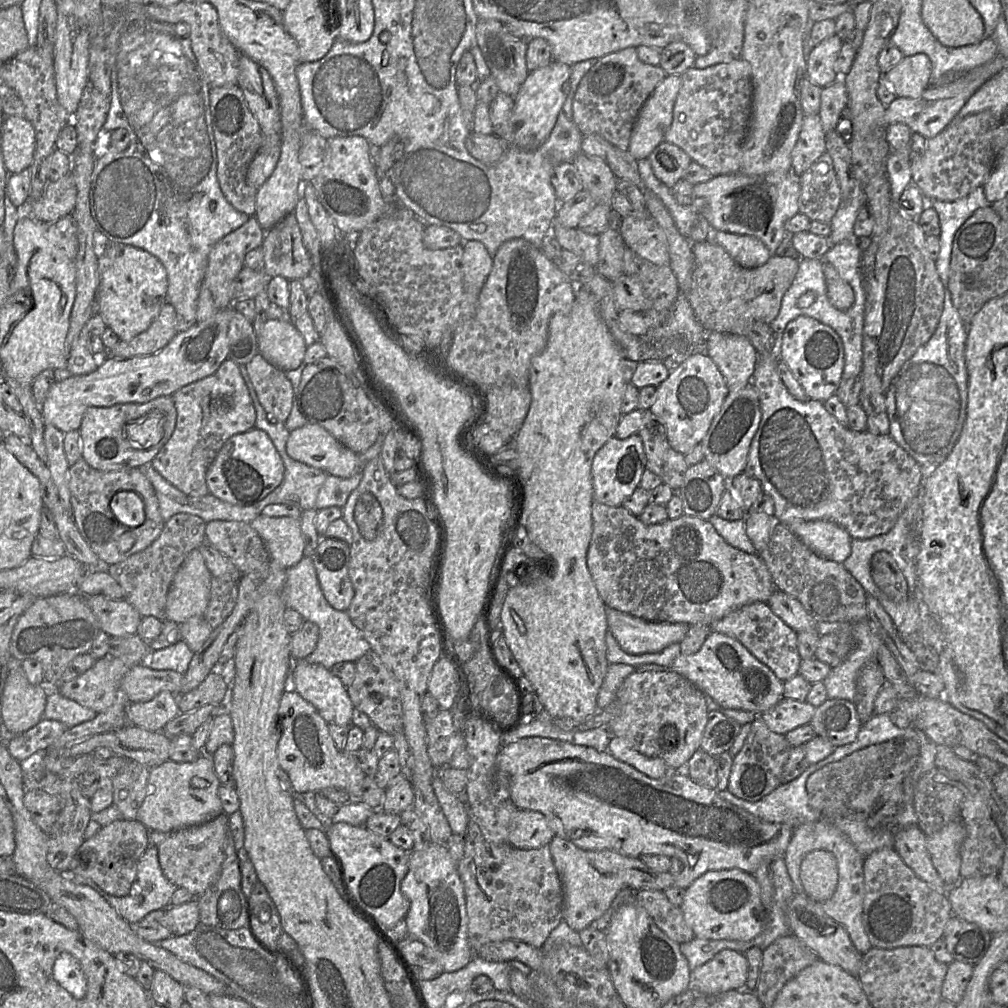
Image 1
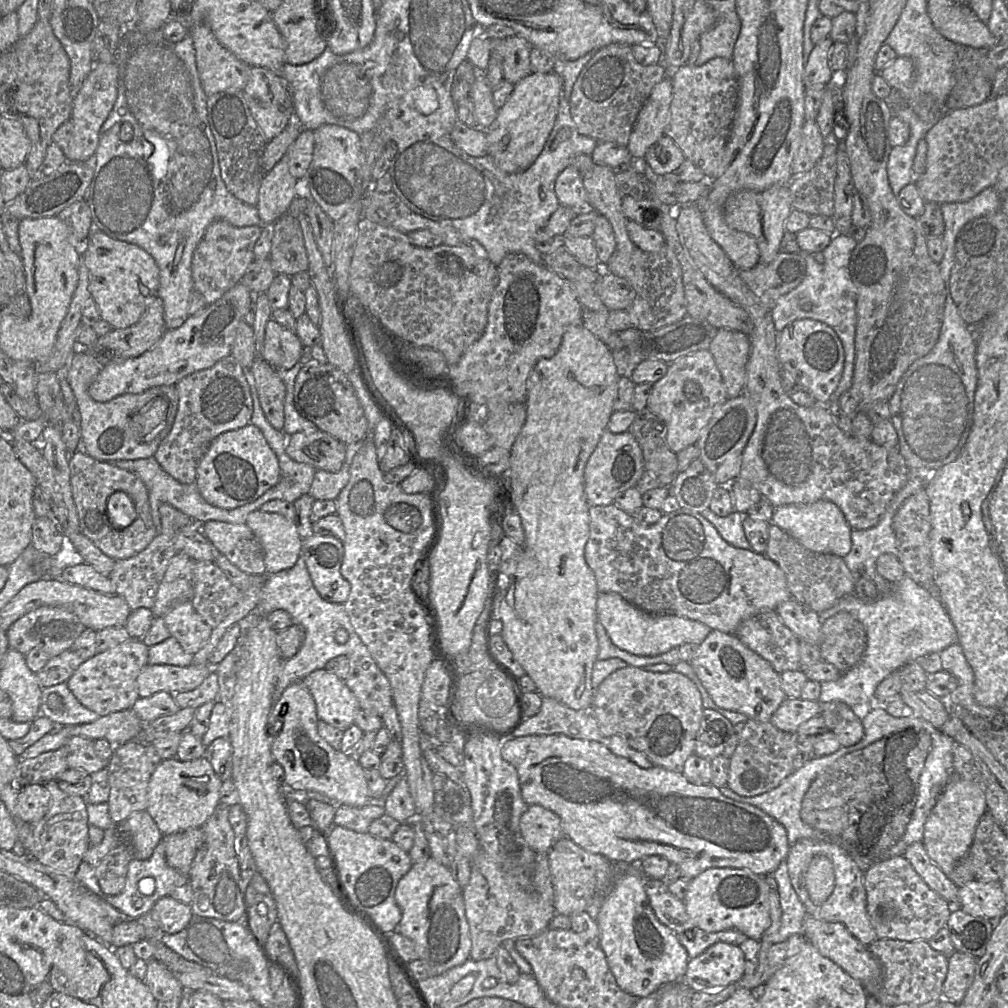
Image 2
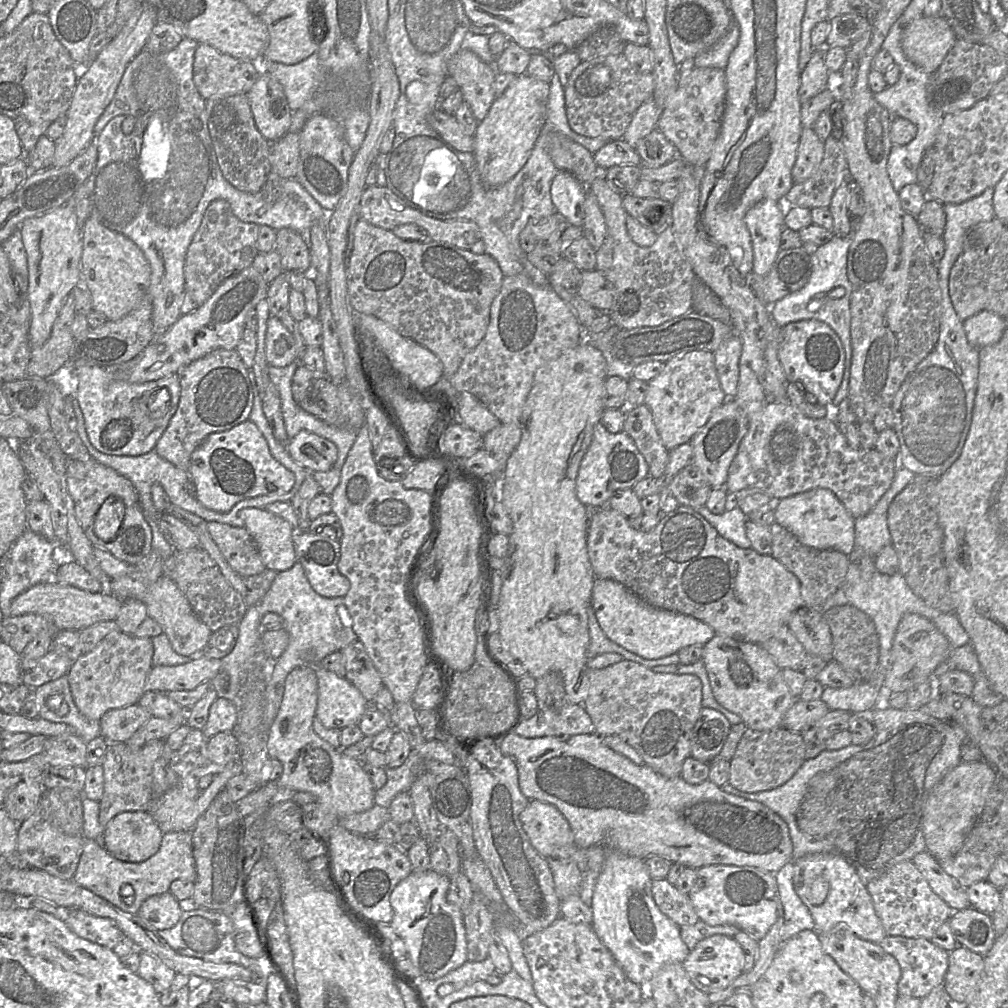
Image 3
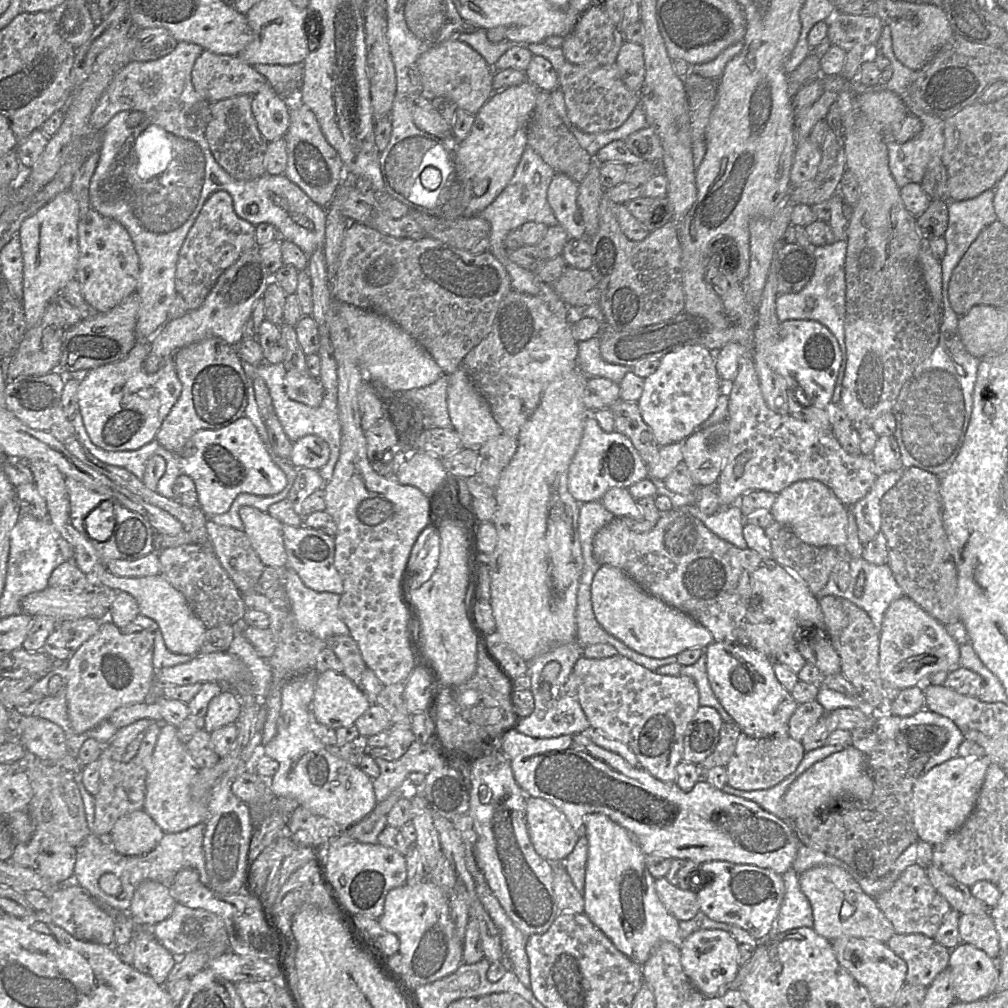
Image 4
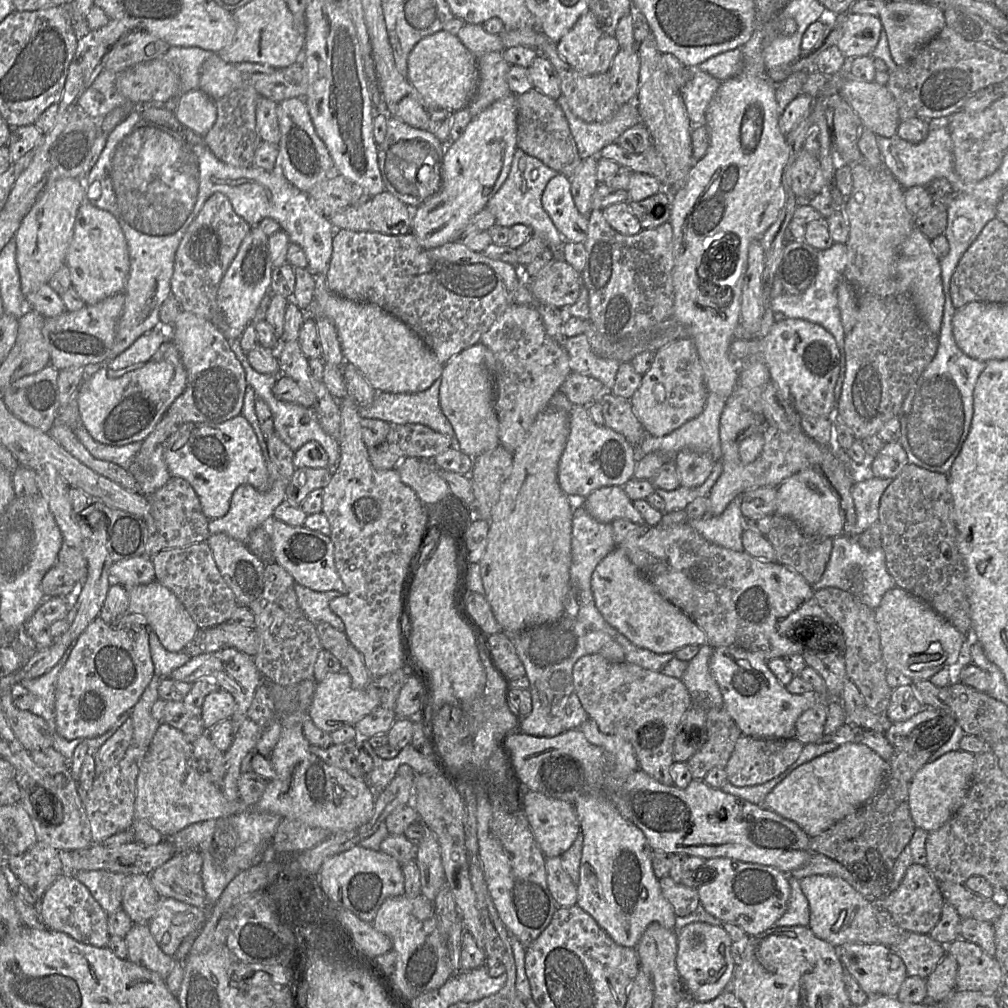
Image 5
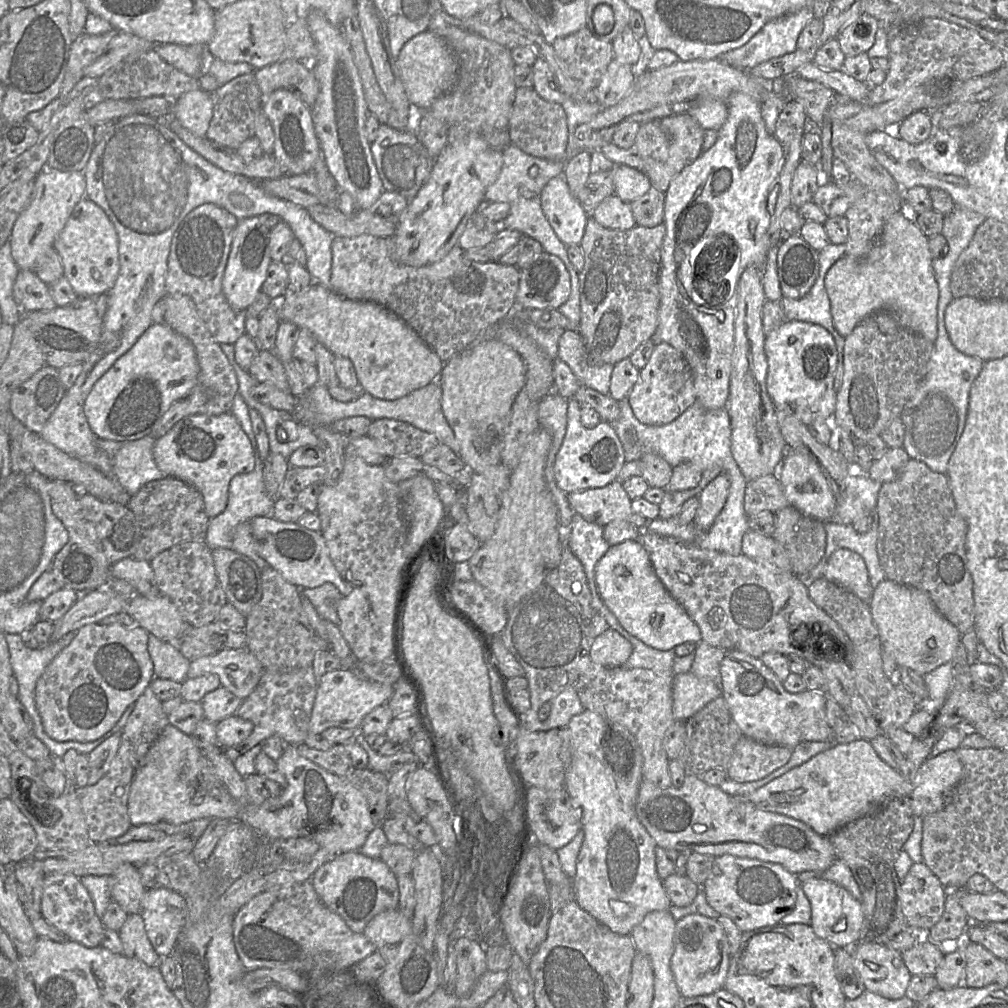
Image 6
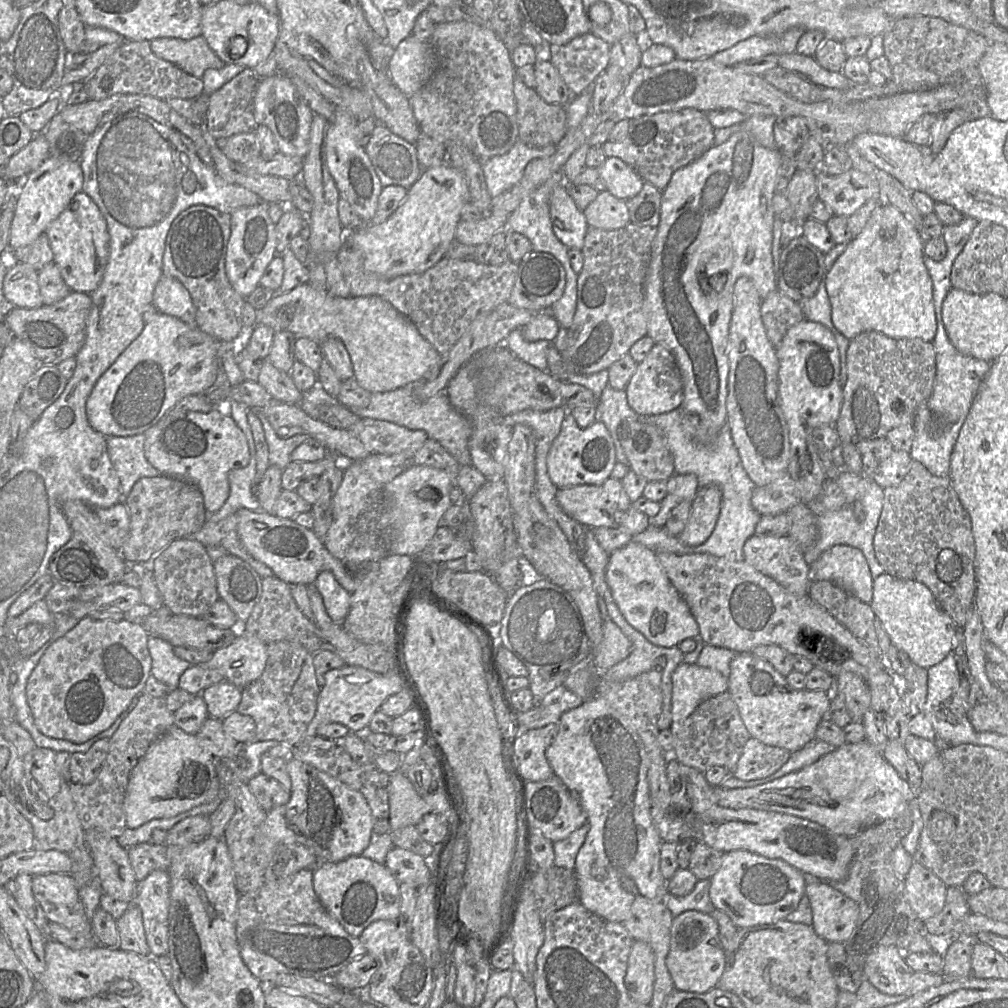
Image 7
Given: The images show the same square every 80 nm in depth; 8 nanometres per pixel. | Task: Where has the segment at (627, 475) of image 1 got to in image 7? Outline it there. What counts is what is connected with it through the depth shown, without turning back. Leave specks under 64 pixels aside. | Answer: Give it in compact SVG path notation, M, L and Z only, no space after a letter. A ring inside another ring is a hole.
M569 411L546 458L548 475L558 489L583 484L601 485L610 478L616 462L615 445L603 422L596 420L589 427L582 429Z

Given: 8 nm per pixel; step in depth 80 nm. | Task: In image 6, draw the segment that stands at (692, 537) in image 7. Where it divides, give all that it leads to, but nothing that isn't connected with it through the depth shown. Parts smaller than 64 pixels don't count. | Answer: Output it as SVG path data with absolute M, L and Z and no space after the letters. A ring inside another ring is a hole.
M721 473L699 493L699 507L692 522L696 529L706 532L711 528L726 503L729 488L728 477Z

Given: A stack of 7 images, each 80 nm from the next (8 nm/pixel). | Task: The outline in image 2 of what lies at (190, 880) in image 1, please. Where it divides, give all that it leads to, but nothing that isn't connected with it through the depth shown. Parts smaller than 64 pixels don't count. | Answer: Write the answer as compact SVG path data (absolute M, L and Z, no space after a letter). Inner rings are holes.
M192 828L163 835L162 840L168 866L183 875L188 875L196 852L204 840L202 829Z

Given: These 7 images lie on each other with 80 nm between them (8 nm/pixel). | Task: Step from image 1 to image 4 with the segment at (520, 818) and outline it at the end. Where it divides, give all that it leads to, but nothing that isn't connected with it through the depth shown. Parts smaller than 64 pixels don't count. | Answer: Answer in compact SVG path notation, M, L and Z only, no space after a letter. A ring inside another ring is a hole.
M528 796L526 823L537 854L553 864L564 866L564 860L579 839L565 814L545 799Z

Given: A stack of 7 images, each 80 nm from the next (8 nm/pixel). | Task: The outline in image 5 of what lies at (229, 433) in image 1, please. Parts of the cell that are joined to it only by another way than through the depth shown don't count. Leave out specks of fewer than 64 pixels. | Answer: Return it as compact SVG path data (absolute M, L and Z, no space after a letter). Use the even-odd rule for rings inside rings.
M181 311L172 325L171 339L187 372L187 383L183 393L171 404L162 418L170 419L178 428L189 422L217 425L242 415L247 381L244 369L230 347L230 341L211 322L186 311Z

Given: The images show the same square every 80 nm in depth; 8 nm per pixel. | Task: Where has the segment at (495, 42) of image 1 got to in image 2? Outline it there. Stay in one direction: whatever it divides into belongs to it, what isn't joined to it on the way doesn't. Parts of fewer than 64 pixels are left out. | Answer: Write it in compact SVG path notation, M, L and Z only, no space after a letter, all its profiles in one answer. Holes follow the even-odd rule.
M518 36L500 39L500 55L502 56L503 79L516 84L529 75L530 44Z

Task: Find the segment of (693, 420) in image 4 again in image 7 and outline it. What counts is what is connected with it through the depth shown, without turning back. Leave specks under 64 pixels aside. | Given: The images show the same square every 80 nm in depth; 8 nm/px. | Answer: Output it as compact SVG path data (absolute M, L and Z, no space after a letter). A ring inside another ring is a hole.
M654 344L637 368L626 388L630 408L640 416L653 416L681 407L684 398L683 379L673 354L661 344Z

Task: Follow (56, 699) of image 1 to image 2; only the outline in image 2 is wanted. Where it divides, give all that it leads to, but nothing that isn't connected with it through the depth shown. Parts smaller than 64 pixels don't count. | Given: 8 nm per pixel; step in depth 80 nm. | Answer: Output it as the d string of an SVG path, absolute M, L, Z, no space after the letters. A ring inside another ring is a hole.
M67 682L42 688L39 714L53 721L57 726L89 724L99 715L84 707L72 694ZM50 694L57 694L62 700L62 711L51 710L47 699Z

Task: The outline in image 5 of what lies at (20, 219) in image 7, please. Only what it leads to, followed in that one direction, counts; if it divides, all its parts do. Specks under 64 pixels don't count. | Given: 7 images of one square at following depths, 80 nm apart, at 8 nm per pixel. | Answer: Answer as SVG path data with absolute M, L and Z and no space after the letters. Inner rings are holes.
M78 178L47 181L35 203L22 219L15 239L16 262L24 297L48 284L53 274L65 265L66 251L72 240L76 214L83 198L84 189Z

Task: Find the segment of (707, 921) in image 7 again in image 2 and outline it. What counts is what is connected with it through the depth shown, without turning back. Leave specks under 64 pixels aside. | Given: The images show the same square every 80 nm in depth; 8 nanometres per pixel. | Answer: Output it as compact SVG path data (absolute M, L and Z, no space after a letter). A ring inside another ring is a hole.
M717 942L688 960L684 982L694 992L713 992L744 976L745 960L739 946Z

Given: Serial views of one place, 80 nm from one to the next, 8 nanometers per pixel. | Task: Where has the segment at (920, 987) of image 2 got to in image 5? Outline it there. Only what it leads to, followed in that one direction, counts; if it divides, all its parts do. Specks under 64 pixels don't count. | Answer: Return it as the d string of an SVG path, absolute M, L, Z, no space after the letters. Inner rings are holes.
M903 933L892 947L889 947L904 962L907 976L924 979L933 973L947 954L947 947L933 940L928 934Z

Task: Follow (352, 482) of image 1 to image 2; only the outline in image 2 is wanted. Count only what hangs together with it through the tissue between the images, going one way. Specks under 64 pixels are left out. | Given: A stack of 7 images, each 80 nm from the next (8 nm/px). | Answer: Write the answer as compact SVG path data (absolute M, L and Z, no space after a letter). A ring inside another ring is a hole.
M358 441L346 445L346 457L342 468L338 472L316 470L309 494L314 500L335 500L347 485L350 473L349 467L354 454L359 451L365 441Z

